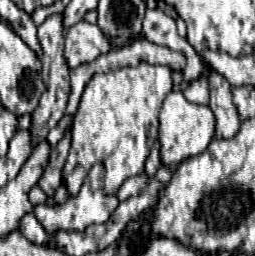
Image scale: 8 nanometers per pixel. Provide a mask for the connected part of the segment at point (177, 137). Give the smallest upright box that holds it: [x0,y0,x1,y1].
[159,90,215,166]

